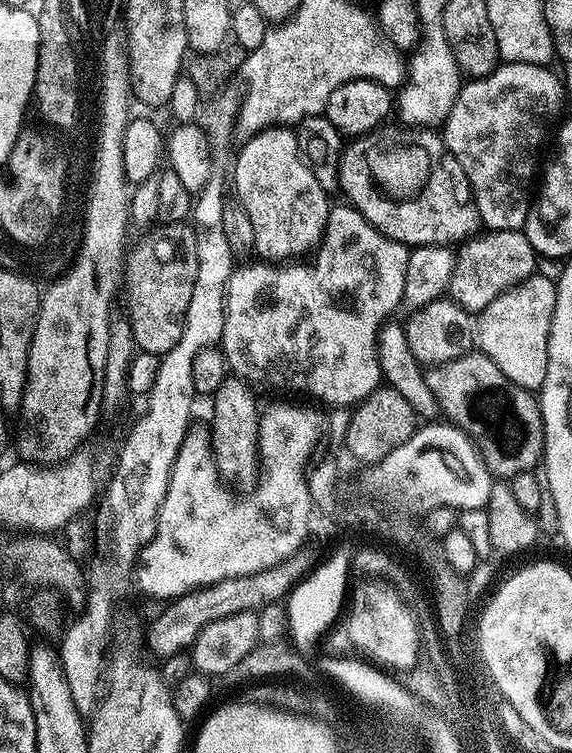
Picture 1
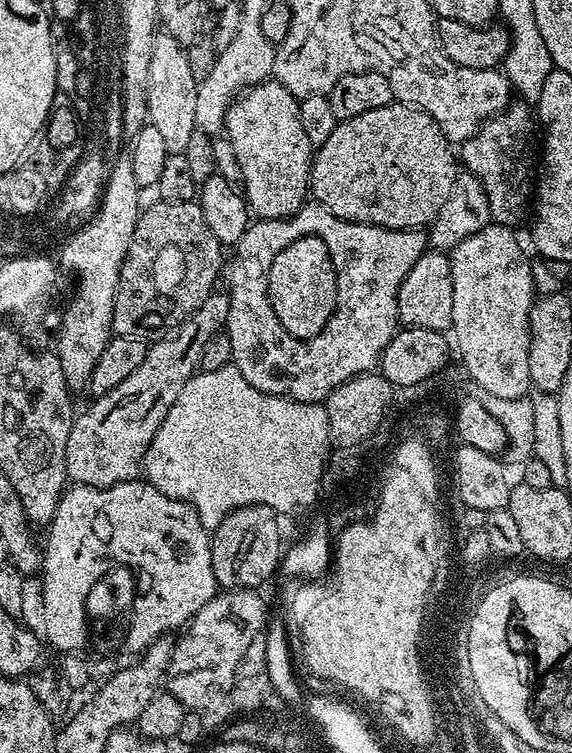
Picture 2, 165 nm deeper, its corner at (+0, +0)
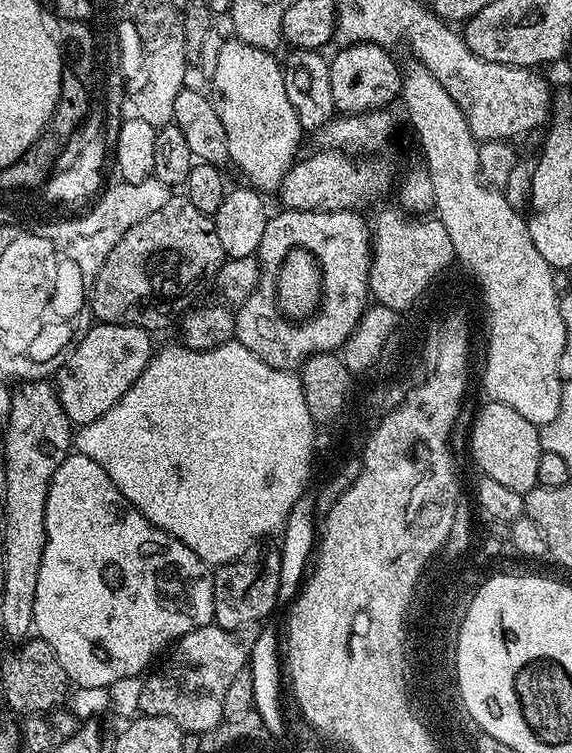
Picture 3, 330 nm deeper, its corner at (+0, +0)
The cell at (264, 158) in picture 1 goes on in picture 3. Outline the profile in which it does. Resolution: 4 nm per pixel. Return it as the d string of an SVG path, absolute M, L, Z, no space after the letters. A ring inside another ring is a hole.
M237 38L225 39L218 55L218 66L210 79L212 92L210 99L218 110L218 118L222 118L222 126L226 130L226 146L228 159L244 171L247 183L261 194L275 193L284 181L284 175L292 169L298 159L296 151L300 148L302 129L298 122L298 114L294 114L294 106L290 106L290 97L286 95L286 82L281 61L274 58L271 51L247 45Z

